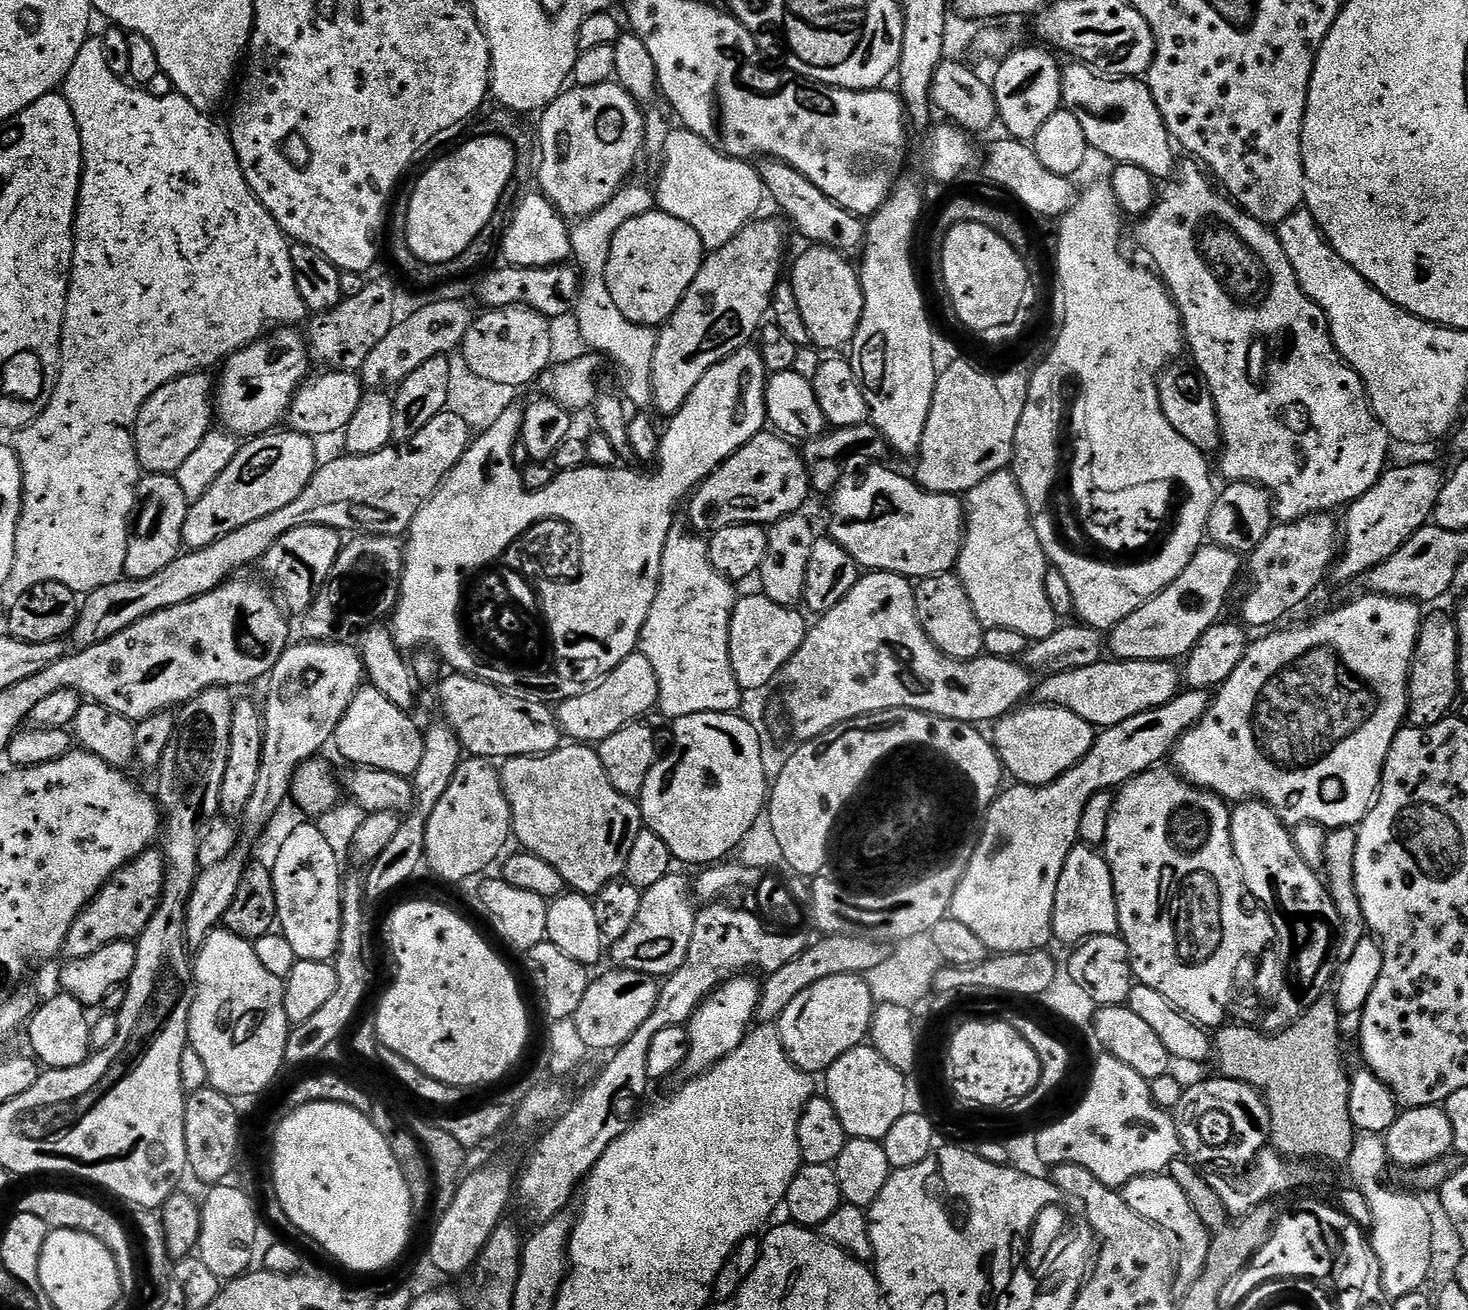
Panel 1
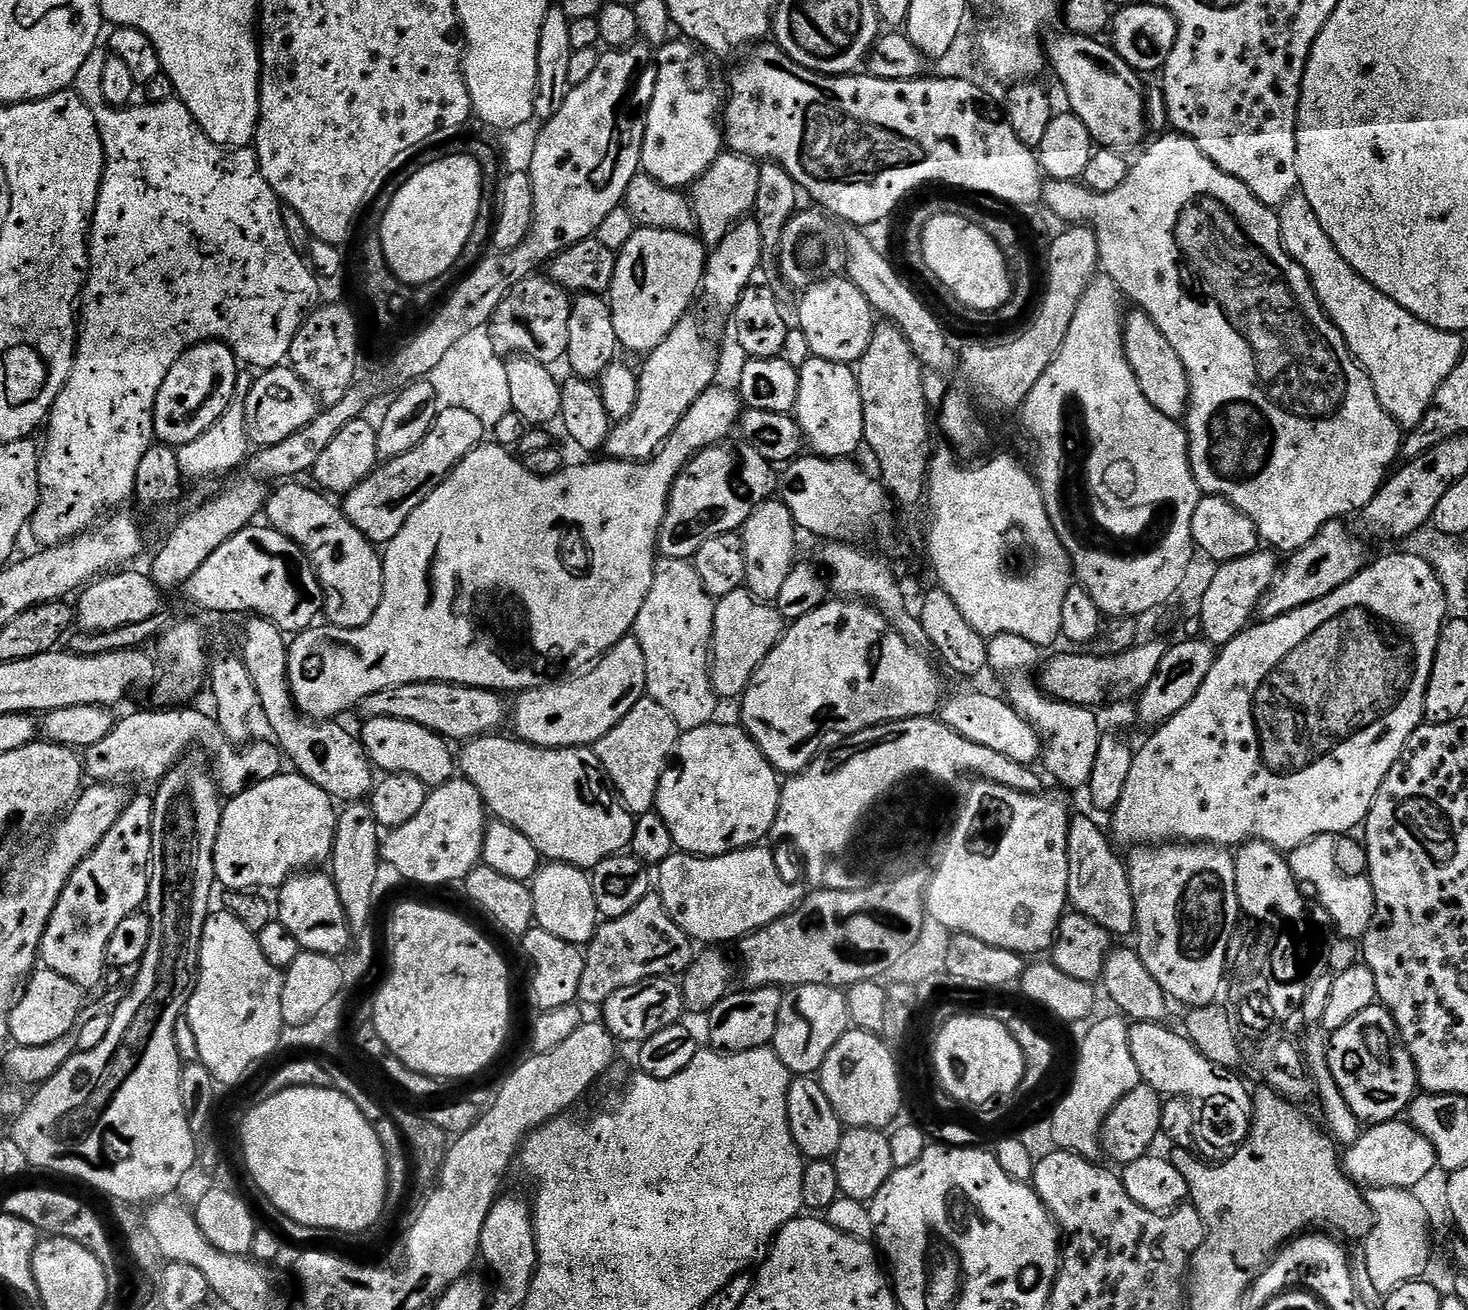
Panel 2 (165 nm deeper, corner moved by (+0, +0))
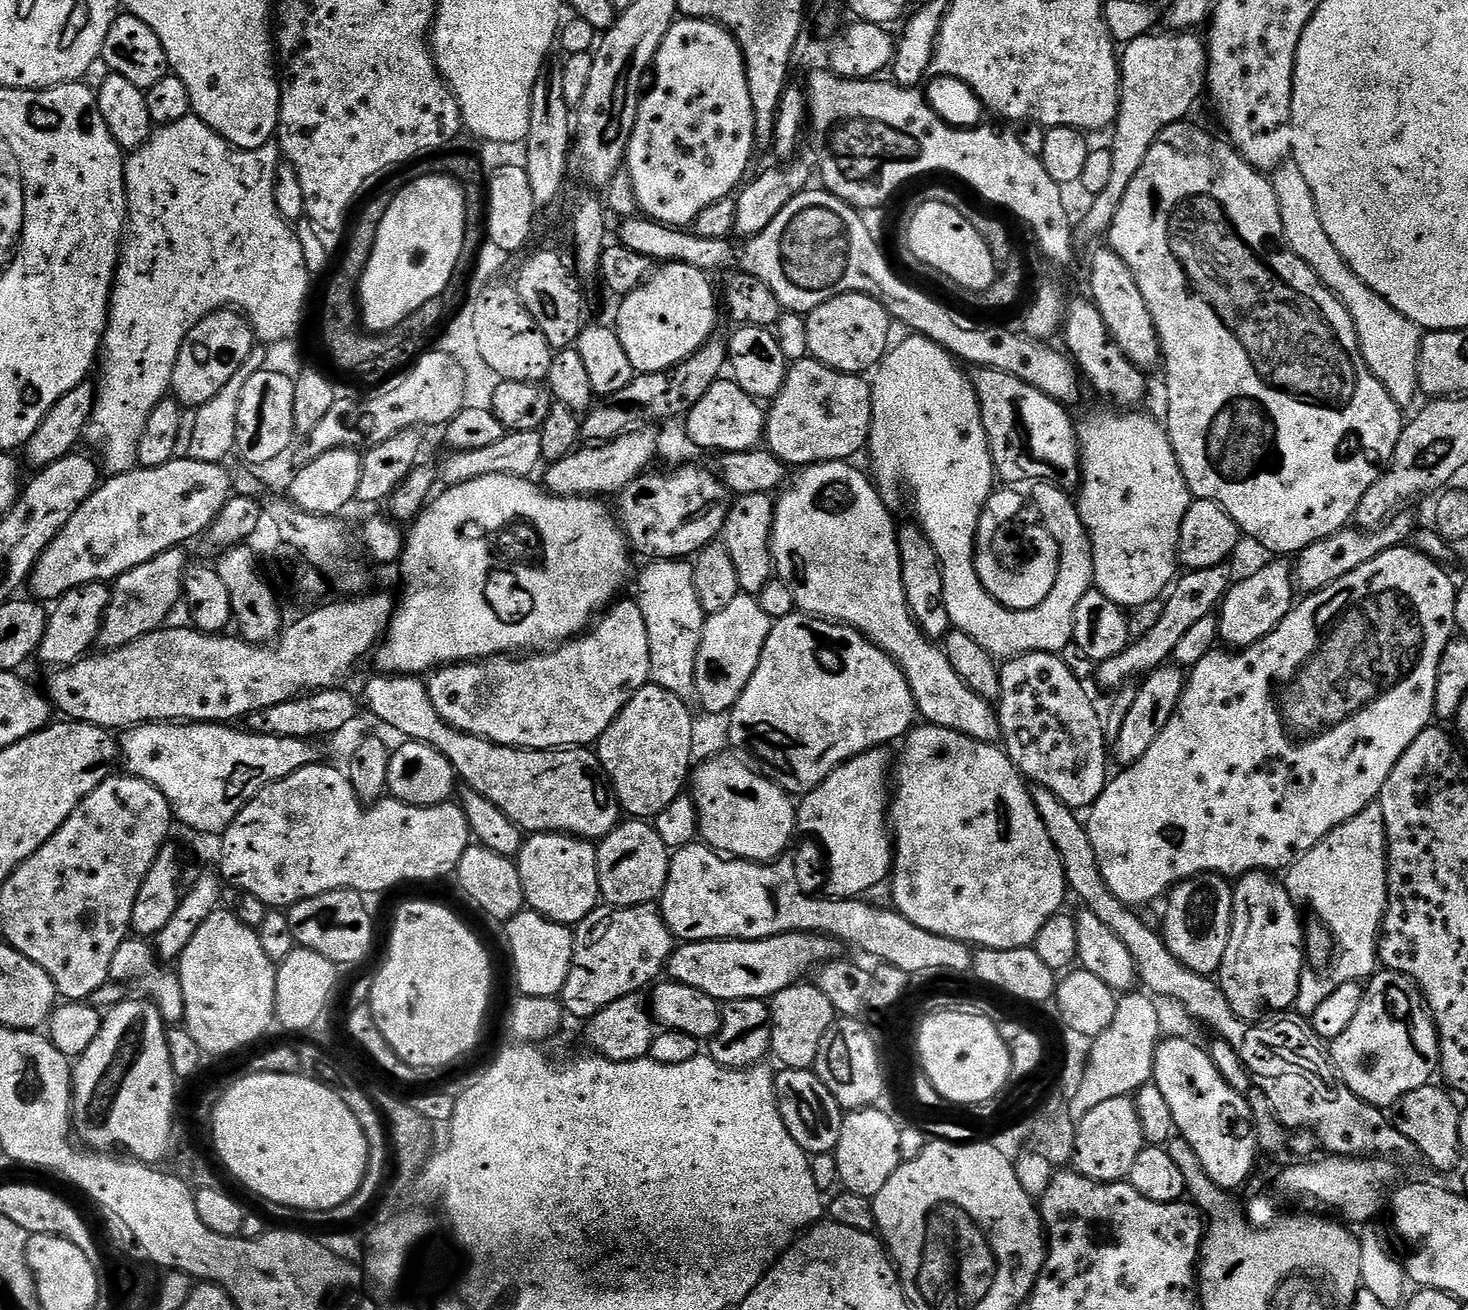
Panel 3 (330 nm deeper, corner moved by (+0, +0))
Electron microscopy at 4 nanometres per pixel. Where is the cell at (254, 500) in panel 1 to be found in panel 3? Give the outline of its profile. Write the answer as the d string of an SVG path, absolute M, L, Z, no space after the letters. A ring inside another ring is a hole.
M183 547L166 550L158 554L158 558L150 558L150 562L142 562L142 566L116 579L111 585L112 597L100 627L98 644L101 649L121 648L169 623L168 615L172 607L181 603L184 575L190 567L190 560L184 551Z

